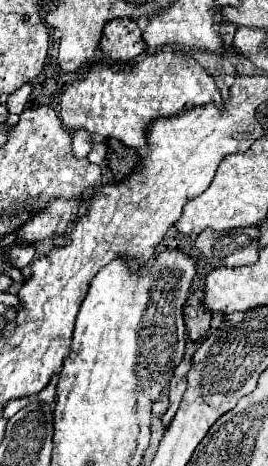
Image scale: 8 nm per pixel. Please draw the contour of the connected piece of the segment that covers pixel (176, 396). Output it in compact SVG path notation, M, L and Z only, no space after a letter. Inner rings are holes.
M185 378L176 380L178 385L174 390L170 391L169 393L170 406L167 412L162 417L162 421L165 427L168 427L170 422L172 421L175 413L177 412L177 409L179 408L179 403L181 402L183 393L187 388L187 381Z

